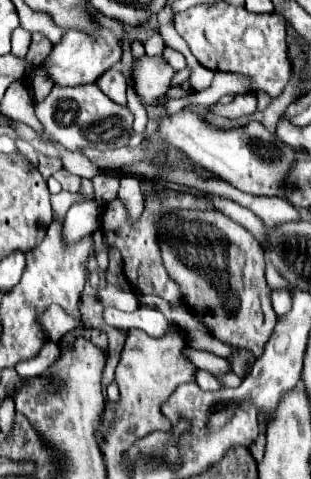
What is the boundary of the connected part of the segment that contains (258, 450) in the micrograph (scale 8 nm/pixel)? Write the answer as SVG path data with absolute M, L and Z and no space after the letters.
M261 432L256 440L250 445L249 449L257 463L261 462L264 456L266 446L266 435Z

